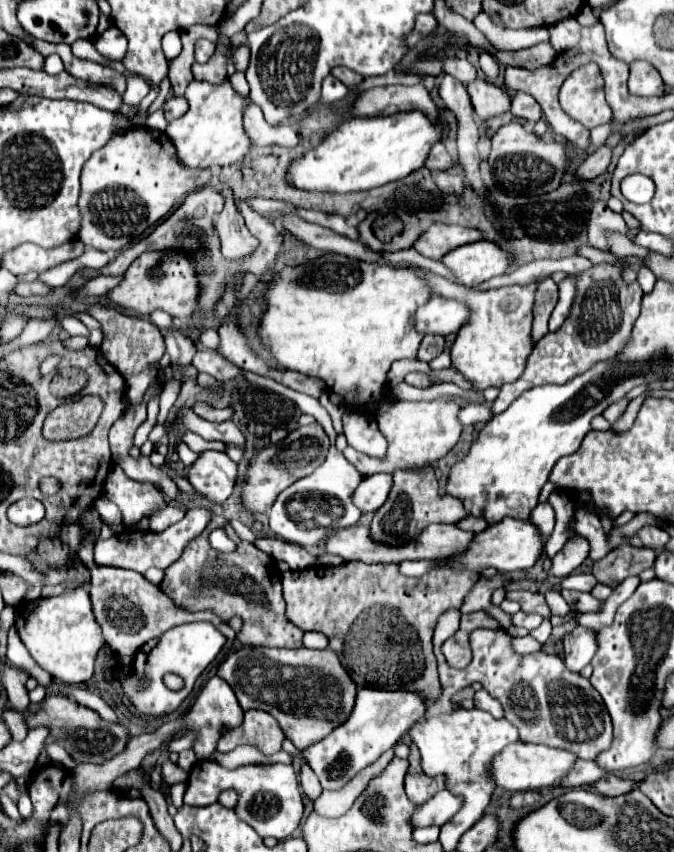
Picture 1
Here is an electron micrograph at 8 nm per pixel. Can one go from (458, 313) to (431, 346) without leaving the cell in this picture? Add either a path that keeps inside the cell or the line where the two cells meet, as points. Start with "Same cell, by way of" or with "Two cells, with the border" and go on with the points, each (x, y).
Two cells, with the border (424, 335), (441, 335), (448, 339)

